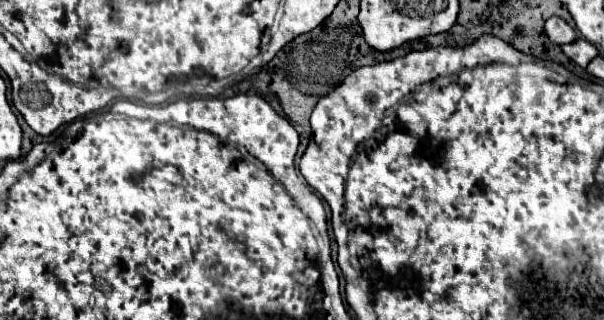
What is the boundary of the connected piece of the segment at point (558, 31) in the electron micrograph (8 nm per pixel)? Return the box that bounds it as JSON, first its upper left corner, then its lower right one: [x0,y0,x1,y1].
[545,17,575,45]

